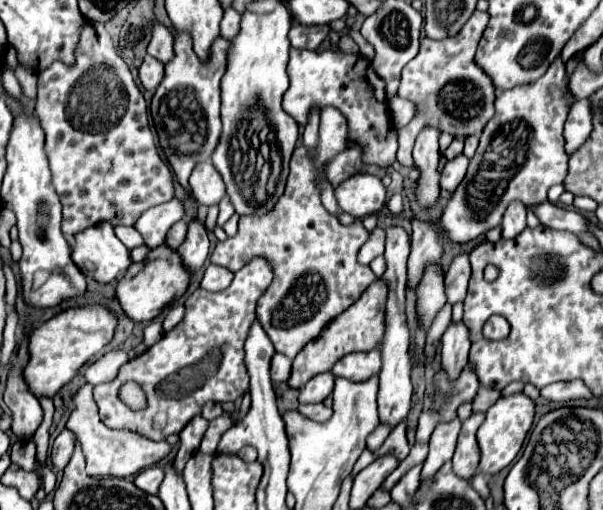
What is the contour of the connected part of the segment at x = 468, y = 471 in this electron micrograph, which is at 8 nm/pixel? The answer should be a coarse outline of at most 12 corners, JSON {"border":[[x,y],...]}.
{"border":[[473,413],[463,423],[453,471],[471,481],[481,453],[475,433],[485,419]]}

